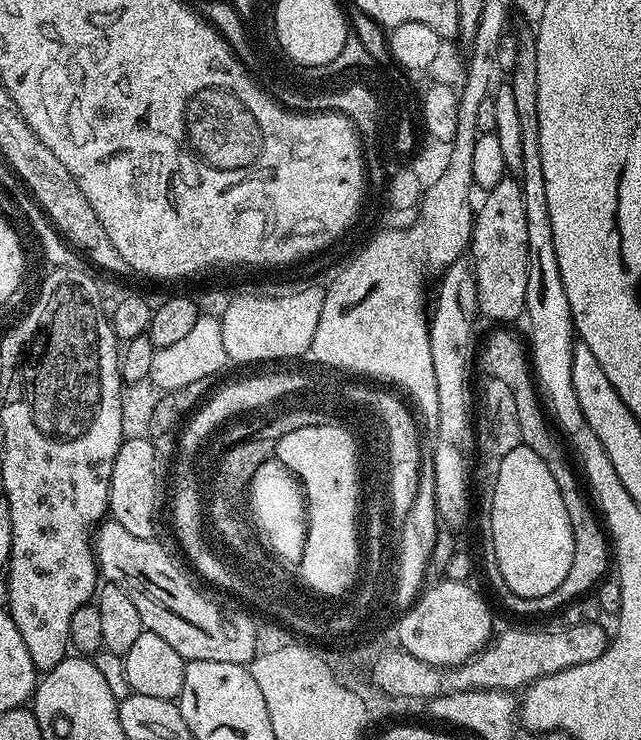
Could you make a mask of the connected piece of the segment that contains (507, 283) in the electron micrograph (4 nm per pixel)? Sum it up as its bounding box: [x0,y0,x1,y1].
[469,176,527,320]

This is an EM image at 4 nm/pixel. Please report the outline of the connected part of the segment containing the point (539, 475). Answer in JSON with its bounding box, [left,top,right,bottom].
[492,445,574,598]

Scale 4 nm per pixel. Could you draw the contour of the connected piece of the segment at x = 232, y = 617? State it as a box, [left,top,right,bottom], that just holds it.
[94,521,258,663]

